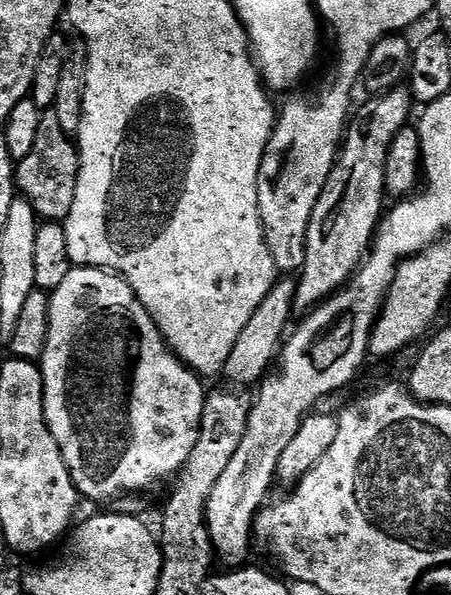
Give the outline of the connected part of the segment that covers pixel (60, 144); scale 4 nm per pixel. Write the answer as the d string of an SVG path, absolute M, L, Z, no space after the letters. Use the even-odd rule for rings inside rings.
M53 112L43 113L40 128L36 132L36 144L32 152L21 159L16 166L16 190L21 197L32 204L39 219L50 222L65 223L68 212L76 200L78 183L78 148L71 135L64 132L60 120Z

